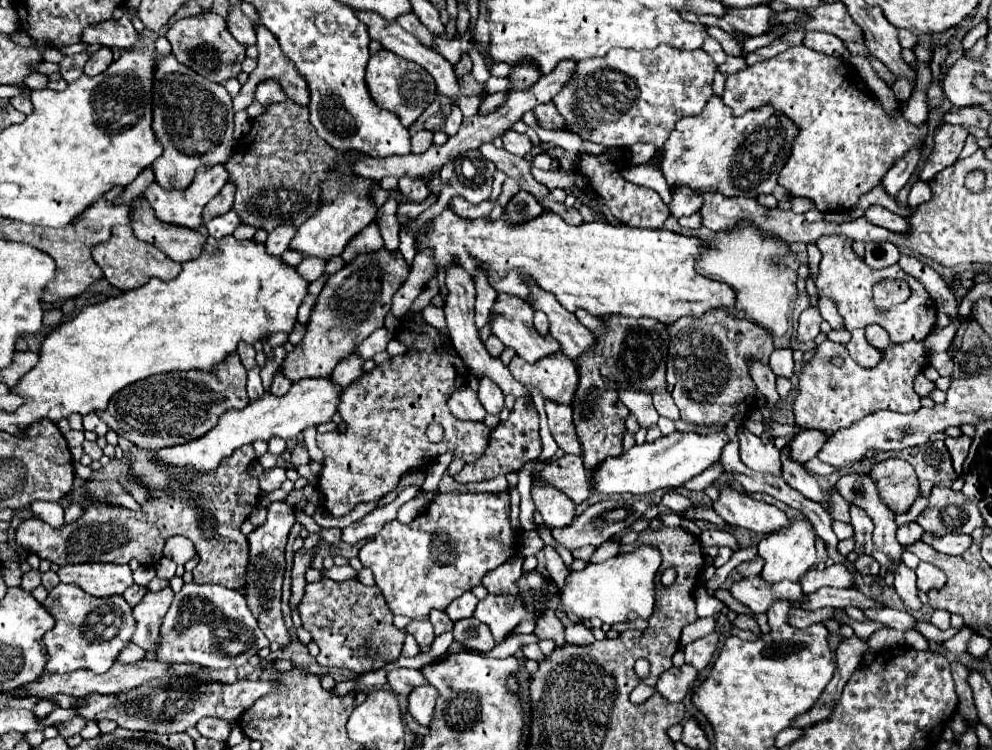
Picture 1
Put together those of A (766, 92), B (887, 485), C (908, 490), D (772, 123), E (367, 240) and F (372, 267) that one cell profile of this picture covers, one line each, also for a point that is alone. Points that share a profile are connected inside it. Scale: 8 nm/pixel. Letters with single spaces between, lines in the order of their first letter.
A
B C
D
E
F

